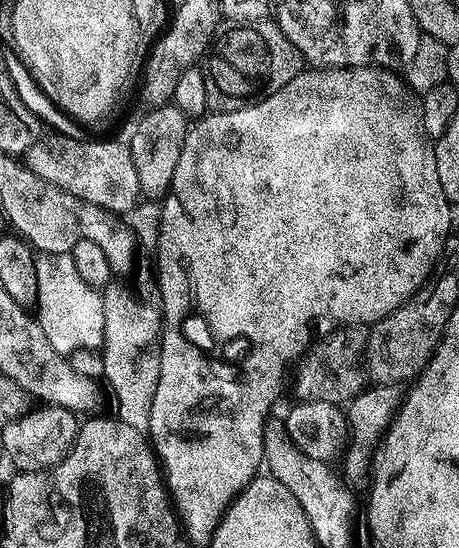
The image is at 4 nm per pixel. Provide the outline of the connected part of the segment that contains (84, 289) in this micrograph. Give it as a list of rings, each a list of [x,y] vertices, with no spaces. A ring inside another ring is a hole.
[[[70,253],[36,254],[37,318],[49,345],[60,353],[70,353],[81,347],[102,348],[105,333],[105,315],[102,312],[102,294],[85,285],[77,274]]]

